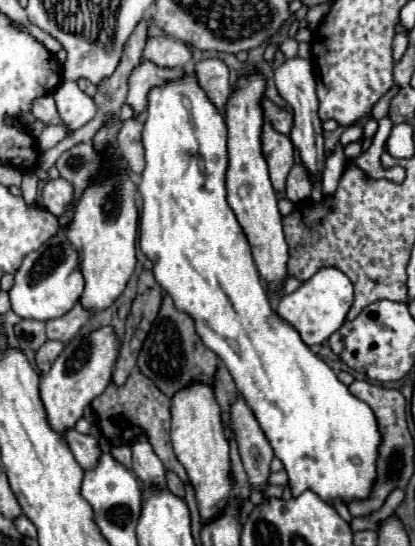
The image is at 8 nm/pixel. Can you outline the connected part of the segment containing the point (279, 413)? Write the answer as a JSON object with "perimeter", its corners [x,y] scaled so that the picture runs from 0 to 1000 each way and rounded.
{"perimeter":[[[448,137],[429,152],[405,152],[400,159],[371,159],[361,167],[357,211],[342,240],[352,310],[342,317],[342,335],[333,339],[347,368],[333,449],[366,478],[376,515],[419,548],[424,562],[467,584],[492,632],[506,636],[559,683],[573,720],[612,753],[660,833],[684,848],[704,910],[747,896],[795,925],[805,925],[810,914],[824,914],[834,925],[848,921],[848,914],[887,914],[896,877],[906,877],[906,841],[920,811],[906,764],[896,749],[858,731],[810,683],[728,628],[718,606],[655,570],[607,478],[602,449],[588,441],[583,416],[545,372],[545,255],[540,214],[496,181],[496,170],[482,163],[467,137]]]}

